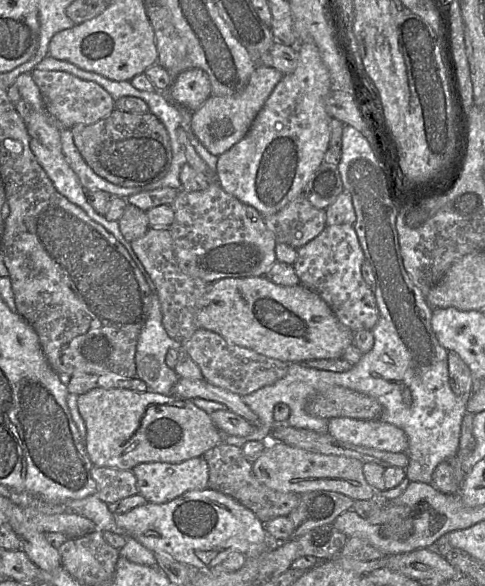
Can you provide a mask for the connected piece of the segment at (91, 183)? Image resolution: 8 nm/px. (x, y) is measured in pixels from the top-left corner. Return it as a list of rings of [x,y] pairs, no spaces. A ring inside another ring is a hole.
[[[61,129],[60,139],[62,153],[86,191],[105,191],[112,197],[122,197],[126,199],[129,197],[128,195],[134,195],[139,191],[143,191],[143,187],[145,186],[119,186],[97,175],[78,151],[73,140],[72,132],[69,129]]]

